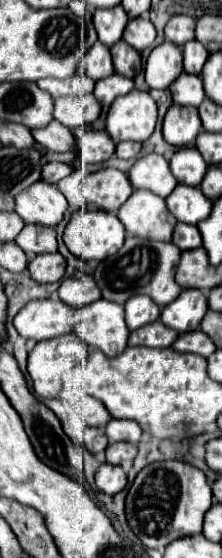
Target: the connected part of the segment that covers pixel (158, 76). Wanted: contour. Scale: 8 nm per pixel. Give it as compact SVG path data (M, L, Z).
M169 41L157 45L145 65L145 79L151 89L167 89L183 73L183 51Z

